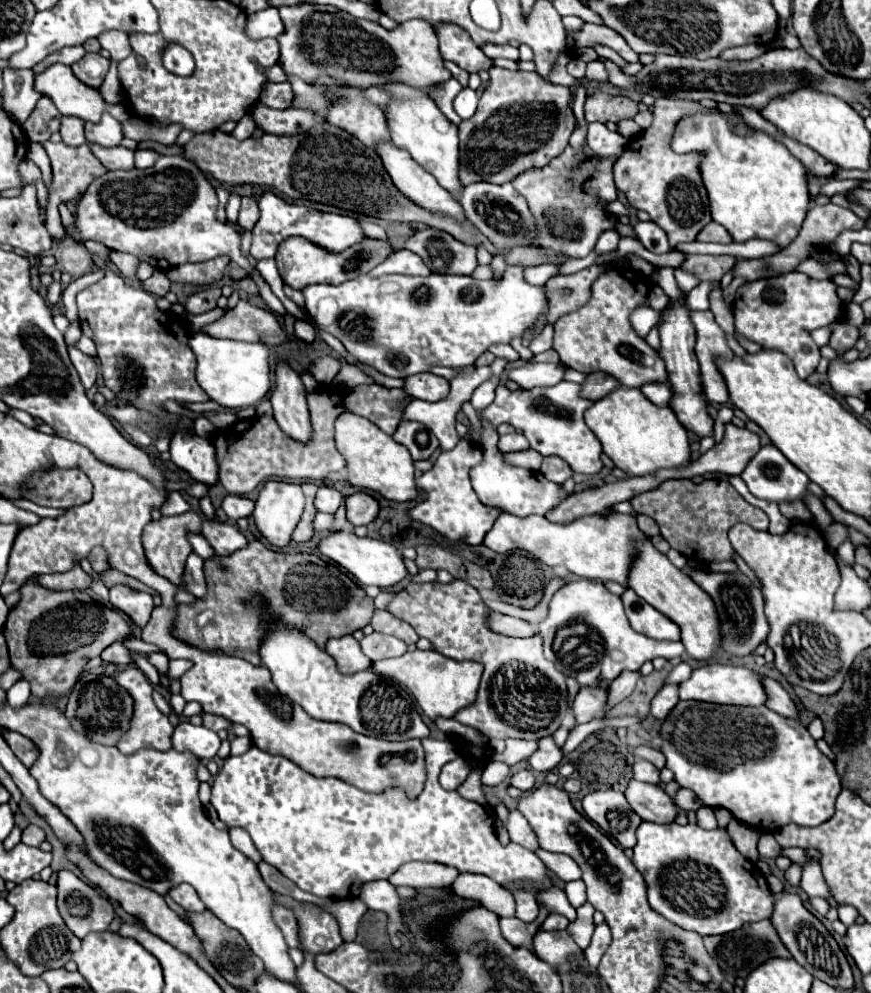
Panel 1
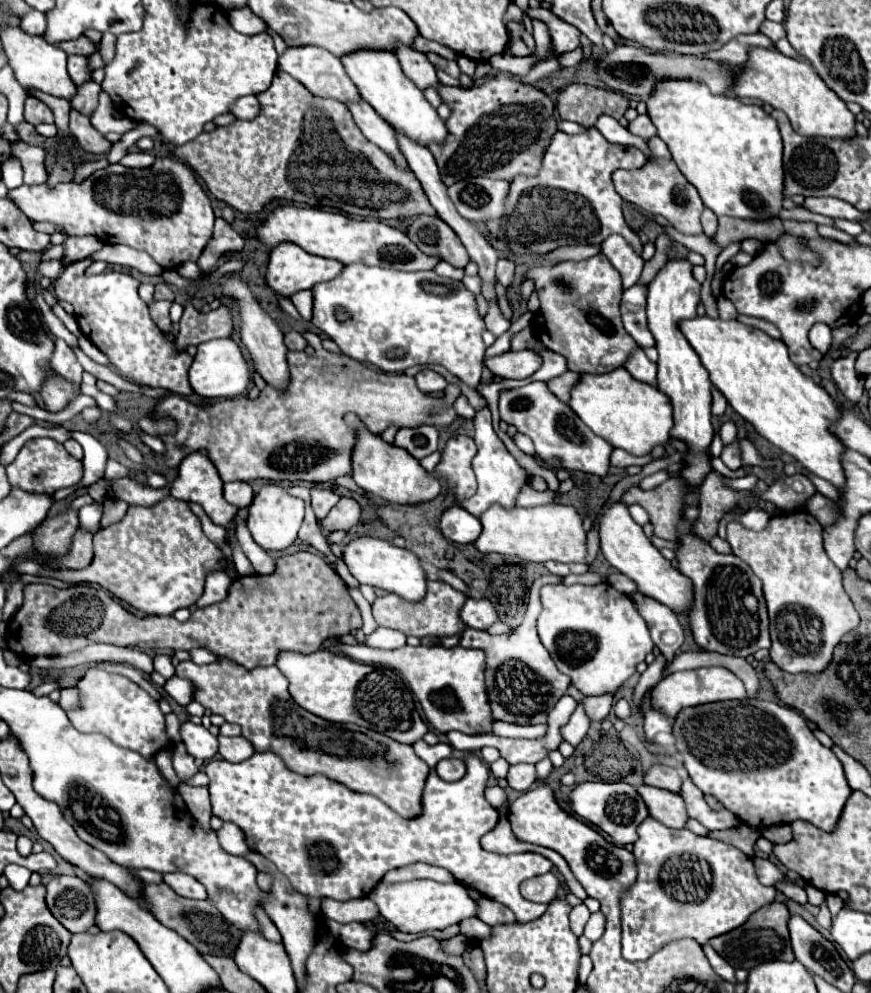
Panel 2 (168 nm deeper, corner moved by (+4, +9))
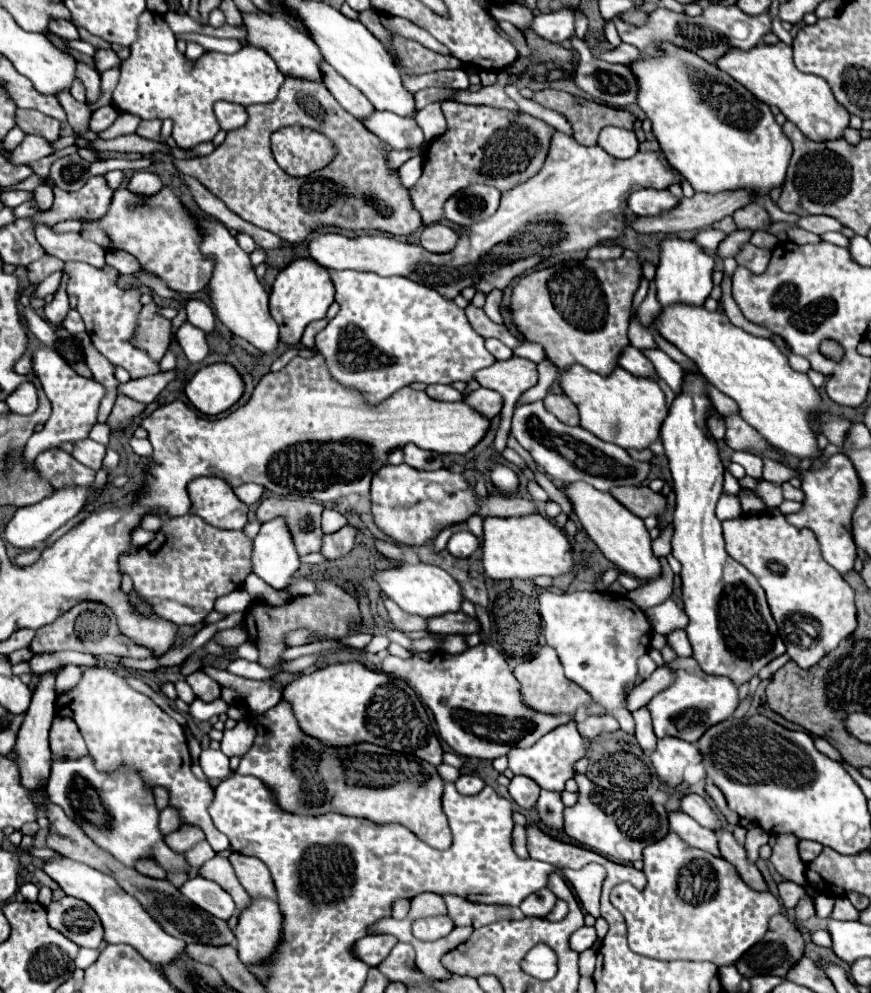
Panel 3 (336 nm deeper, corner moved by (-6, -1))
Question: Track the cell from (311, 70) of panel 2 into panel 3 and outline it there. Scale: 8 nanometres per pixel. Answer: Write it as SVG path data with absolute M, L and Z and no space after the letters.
M264 12L252 14L244 18L246 26L248 26L248 44L254 44L260 48L266 48L266 52L274 58L276 66L280 68L280 72L284 76L292 76L292 78L304 78L304 80L312 80L312 82L324 82L322 80L322 52L320 48L316 48L314 40L310 40L306 34L302 34L298 28L286 24L280 18L272 18Z

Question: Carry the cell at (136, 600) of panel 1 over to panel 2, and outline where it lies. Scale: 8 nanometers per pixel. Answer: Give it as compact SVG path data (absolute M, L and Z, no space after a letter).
M166 496L152 506L130 506L122 522L110 524L108 528L96 532L92 566L78 572L60 574L58 580L98 584L146 614L170 616L178 608L188 608L196 604L196 600L204 592L206 576L214 570L224 570L224 554L220 546L206 538L206 534L200 528L200 520L190 512L186 502Z

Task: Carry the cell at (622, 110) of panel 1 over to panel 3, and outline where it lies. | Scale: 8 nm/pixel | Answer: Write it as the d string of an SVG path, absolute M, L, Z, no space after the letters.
M540 90L534 94L534 100L546 108L562 112L574 128L574 138L584 146L594 146L598 142L600 130L606 126L632 130L636 122L628 110L610 108L586 98L576 98L562 90Z

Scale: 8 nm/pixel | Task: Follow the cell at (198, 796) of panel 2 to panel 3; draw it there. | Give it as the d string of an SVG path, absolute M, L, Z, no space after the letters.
M216 854L212 860L208 860L208 862L204 864L204 868L200 870L200 874L202 874L204 878L220 884L220 886L232 896L232 900L236 902L236 908L238 908L238 910L244 910L244 908L248 906L248 902L252 900L250 894L248 894L248 892L242 888L242 884L238 882L238 878L236 878L236 874L234 874L234 868L232 868L232 864L230 864L230 860L228 860L226 856Z

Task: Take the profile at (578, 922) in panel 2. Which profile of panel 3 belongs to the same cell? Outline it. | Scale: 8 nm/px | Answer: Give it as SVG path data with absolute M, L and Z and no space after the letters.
M582 926L580 930L576 930L572 936L570 936L570 946L574 950L586 950L586 948L592 948L592 944L596 942L596 928L594 926Z

